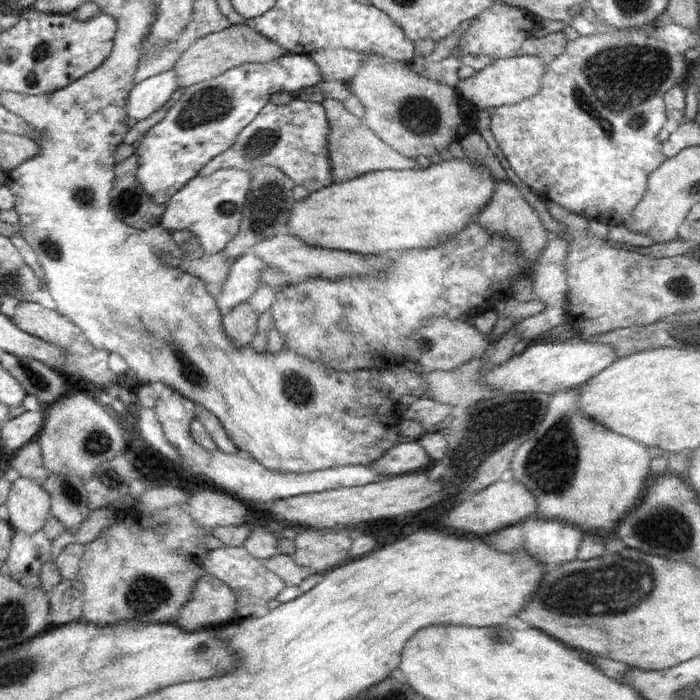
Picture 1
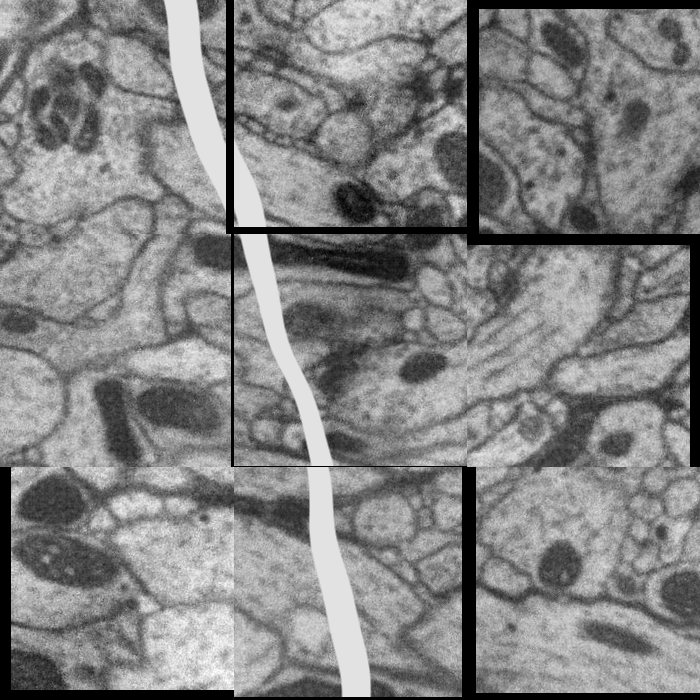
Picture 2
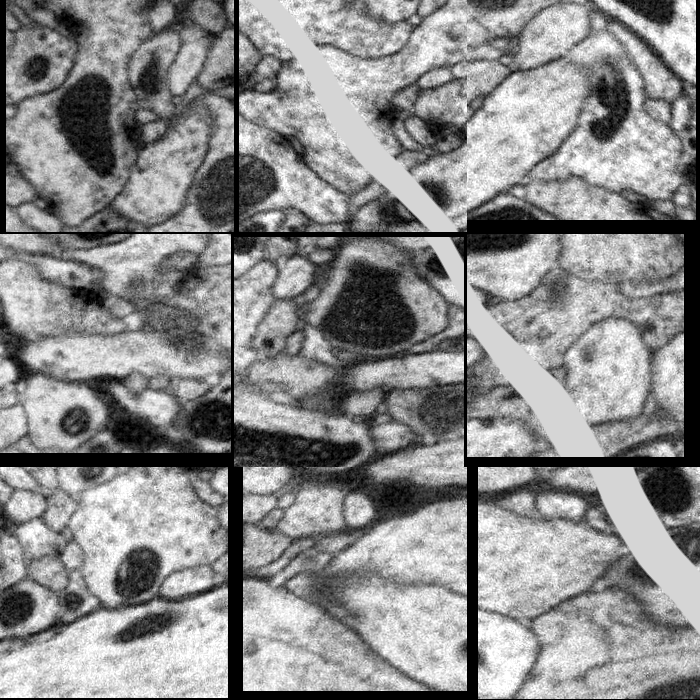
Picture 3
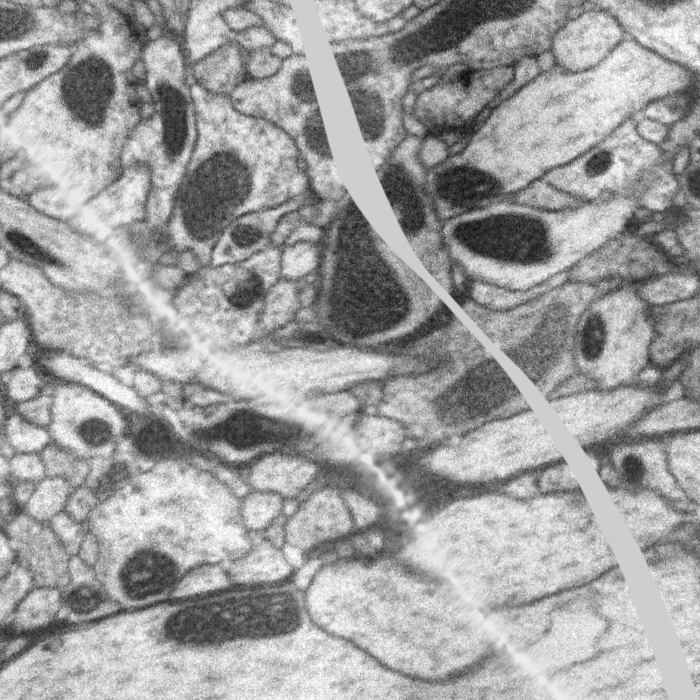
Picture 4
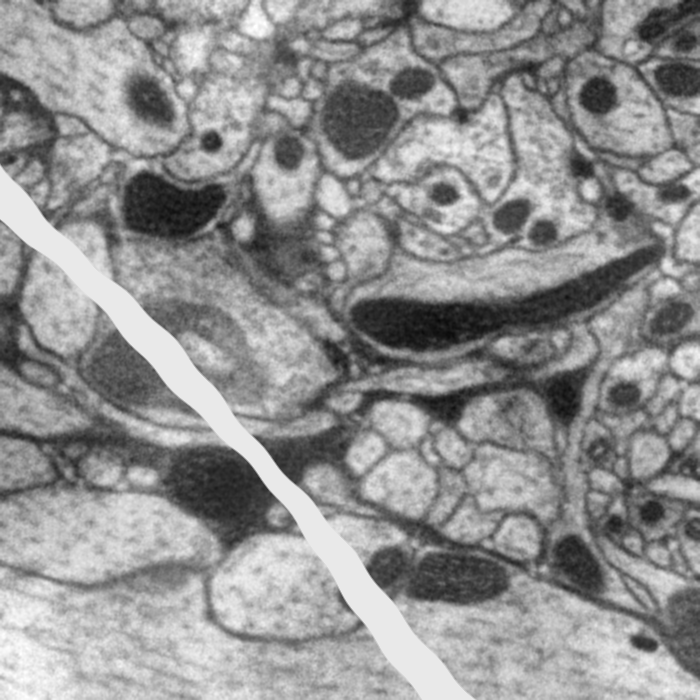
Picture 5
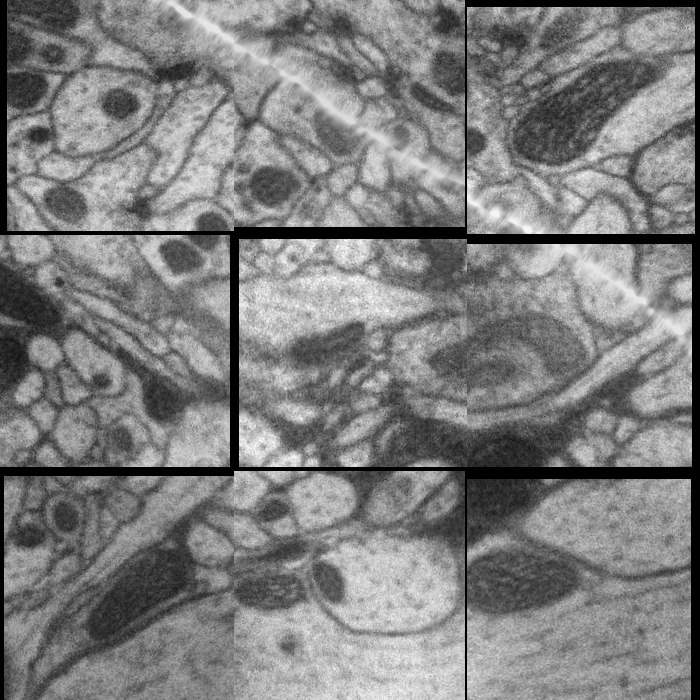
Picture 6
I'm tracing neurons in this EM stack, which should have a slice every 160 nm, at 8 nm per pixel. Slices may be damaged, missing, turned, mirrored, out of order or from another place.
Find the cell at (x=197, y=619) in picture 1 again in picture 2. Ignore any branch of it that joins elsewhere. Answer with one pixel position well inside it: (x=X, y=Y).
(x=499, y=577)

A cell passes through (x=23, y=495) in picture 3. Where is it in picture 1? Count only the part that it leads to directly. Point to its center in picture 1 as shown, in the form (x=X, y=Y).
(x=30, y=509)

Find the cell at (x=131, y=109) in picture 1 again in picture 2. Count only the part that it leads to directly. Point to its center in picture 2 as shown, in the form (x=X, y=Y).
(x=542, y=74)

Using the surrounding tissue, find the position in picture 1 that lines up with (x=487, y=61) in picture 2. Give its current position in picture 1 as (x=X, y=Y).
(x=241, y=59)

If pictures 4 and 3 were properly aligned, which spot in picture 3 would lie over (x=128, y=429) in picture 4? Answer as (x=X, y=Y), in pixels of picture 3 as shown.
(x=110, y=412)

